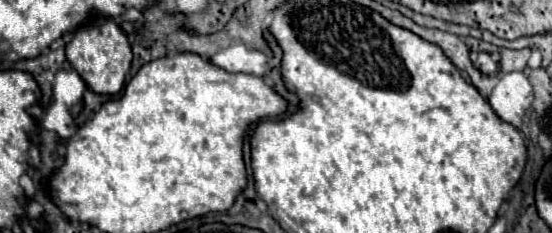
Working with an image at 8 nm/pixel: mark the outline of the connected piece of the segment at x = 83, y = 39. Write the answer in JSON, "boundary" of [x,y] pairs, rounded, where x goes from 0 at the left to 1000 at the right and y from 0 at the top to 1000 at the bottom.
{"boundary":[[[179,82],[136,133],[132,167],[121,193],[121,253],[132,279],[132,296],[150,330],[161,382],[168,382],[179,408],[216,408],[241,258],[239,202],[219,116],[205,82],[190,82],[179,107],[176,90]]]}

